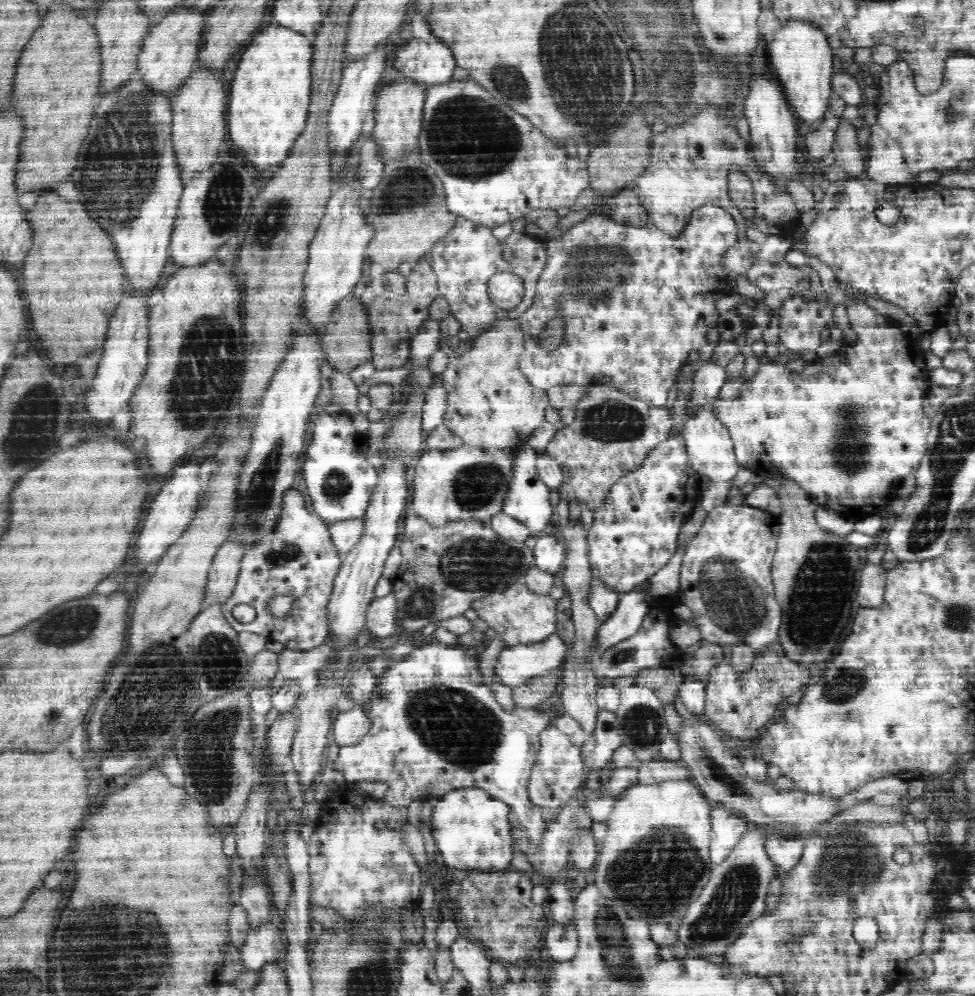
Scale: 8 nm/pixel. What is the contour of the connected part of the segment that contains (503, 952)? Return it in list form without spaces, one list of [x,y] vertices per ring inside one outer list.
[[[513,868],[508,871],[471,871],[461,881],[461,918],[495,958],[515,963],[542,948],[549,925],[542,905],[532,901],[536,882],[531,876]]]

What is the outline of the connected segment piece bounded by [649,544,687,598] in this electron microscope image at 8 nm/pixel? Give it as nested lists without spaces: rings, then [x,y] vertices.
[[[687,544],[677,546],[677,552],[666,566],[660,568],[649,579],[651,584],[650,594],[654,598],[675,596],[680,590],[681,567],[686,552]]]

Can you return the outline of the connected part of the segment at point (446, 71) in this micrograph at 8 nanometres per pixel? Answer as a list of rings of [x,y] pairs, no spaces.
[[[436,36],[413,38],[396,51],[394,67],[400,79],[410,78],[427,87],[453,79],[457,68],[454,54]]]

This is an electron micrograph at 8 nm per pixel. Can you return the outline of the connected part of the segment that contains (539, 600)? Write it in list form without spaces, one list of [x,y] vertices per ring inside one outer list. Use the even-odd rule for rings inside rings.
[[[516,583],[508,586],[507,590],[488,594],[480,601],[475,601],[471,608],[509,647],[516,643],[537,643],[556,632],[557,602],[549,595],[530,593],[525,583]]]

